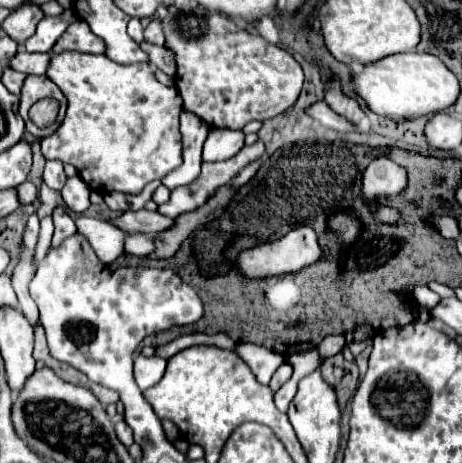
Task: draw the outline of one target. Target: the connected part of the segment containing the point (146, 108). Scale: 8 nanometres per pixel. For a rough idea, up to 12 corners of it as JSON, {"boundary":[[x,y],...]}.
{"boundary":[[62,51],[42,155],[96,193],[182,165],[182,97],[148,63]]}

